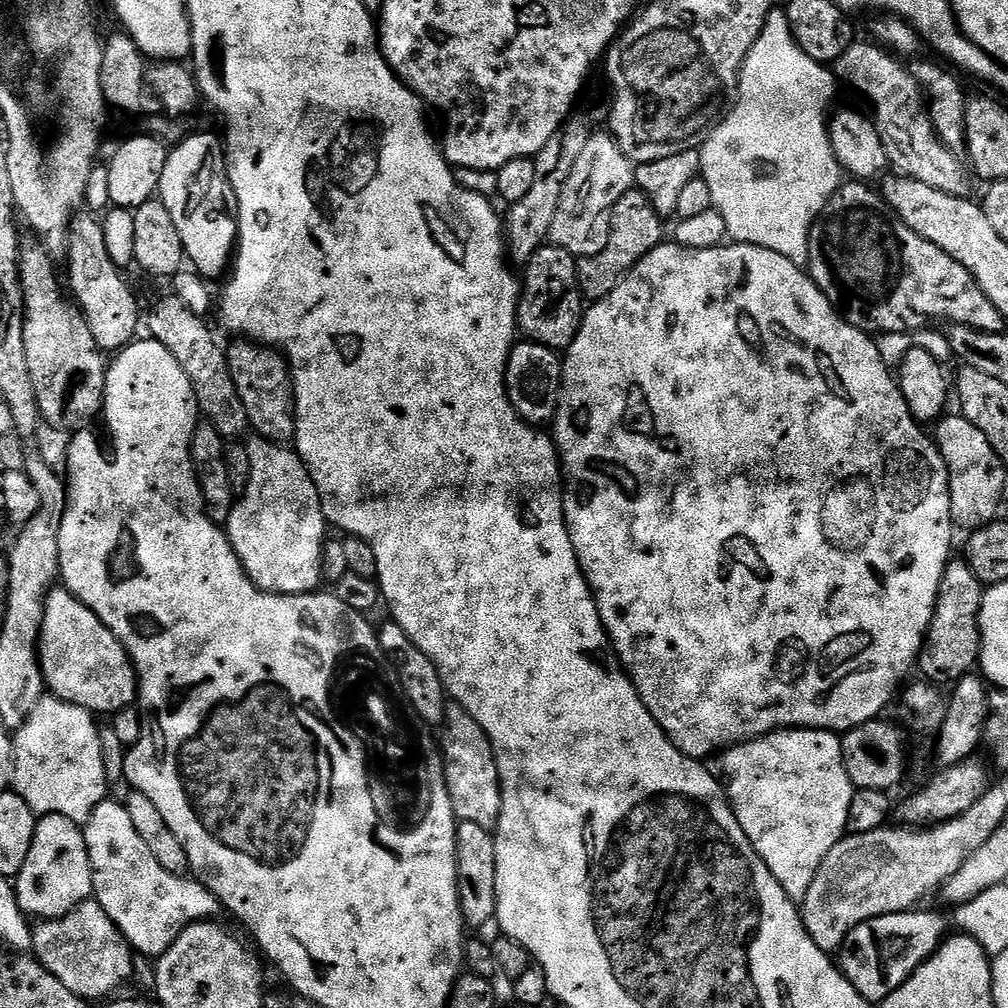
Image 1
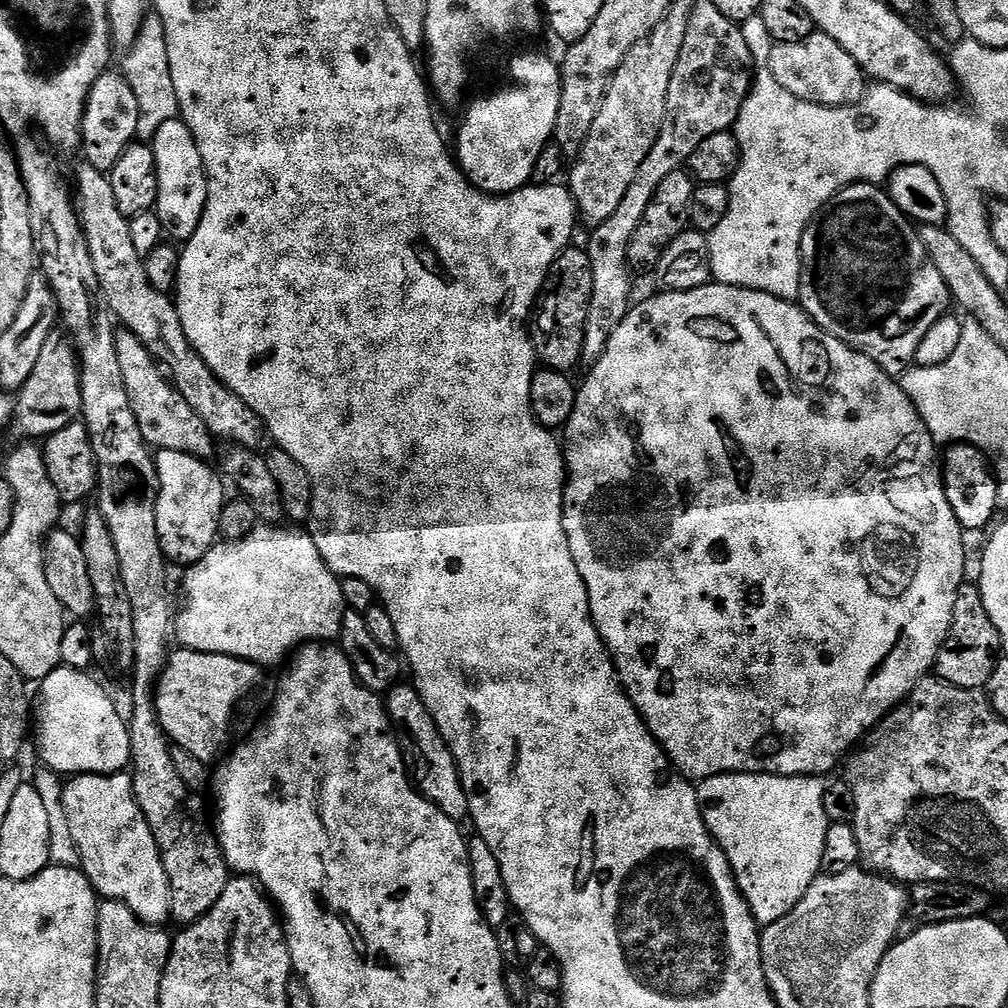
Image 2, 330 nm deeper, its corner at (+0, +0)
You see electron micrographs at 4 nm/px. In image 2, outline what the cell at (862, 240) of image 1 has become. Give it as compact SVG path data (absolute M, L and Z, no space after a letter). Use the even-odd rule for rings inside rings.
M851 184L848 188L843 188L840 192L836 192L834 198L827 200L816 211L816 217L809 222L802 234L802 242L800 243L800 298L798 303L803 308L804 313L819 328L826 330L826 334L838 338L855 352L866 354L866 358L873 360L889 376L900 378L903 377L904 373L908 371L910 365L915 361L918 342L922 342L926 330L930 330L930 326L934 326L934 322L949 311L950 297L946 282L943 281L937 267L931 262L926 246L920 240L917 225L904 215L904 211L892 201L892 197L888 195L883 187L875 184Z

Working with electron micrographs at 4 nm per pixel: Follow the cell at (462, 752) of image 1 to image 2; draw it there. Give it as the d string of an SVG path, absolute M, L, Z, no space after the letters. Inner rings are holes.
M400 682L389 688L386 693L386 707L393 729L398 730L398 739L404 754L404 766L408 770L412 787L417 789L420 795L425 796L431 804L438 806L438 810L446 814L446 818L457 822L467 821L468 799L460 781L460 771L456 769L456 760L452 756L452 751L446 746L434 718L430 718L415 687L411 683Z

